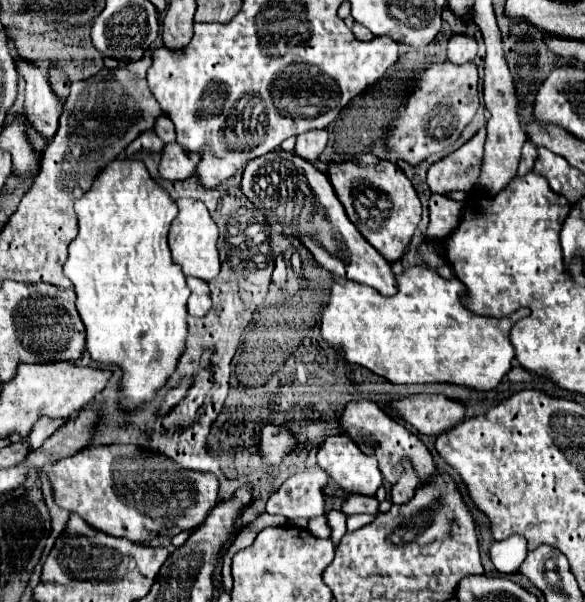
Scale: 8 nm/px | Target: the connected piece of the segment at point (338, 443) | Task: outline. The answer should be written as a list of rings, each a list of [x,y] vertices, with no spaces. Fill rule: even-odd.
[[[345,434],[329,436],[317,452],[317,462],[343,490],[353,494],[375,496],[383,482],[375,458],[365,456]]]

